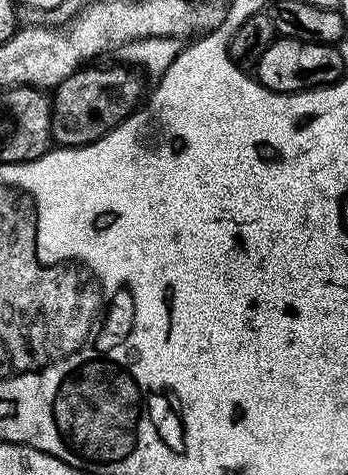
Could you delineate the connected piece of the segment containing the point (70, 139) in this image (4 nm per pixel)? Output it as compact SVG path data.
M124 63L121 64L105 64L102 68L82 66L68 76L62 84L52 89L51 134L54 145L63 148L82 148L84 144L95 142L108 134L112 128L119 126L142 103L143 92L141 96L141 80L136 76L138 73L130 70Z

